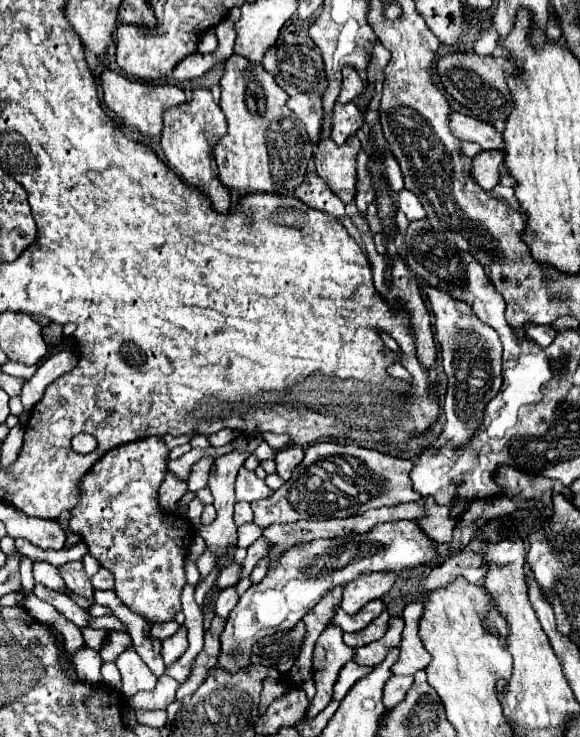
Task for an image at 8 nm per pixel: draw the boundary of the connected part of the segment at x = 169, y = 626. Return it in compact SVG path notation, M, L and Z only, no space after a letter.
M174 620L163 623L155 623L152 626L149 634L156 639L162 640L176 633L179 628L180 625L175 623Z

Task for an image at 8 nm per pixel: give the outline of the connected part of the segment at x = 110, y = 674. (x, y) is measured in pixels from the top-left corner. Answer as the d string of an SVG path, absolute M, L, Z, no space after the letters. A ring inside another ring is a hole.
M104 663L102 665L102 679L106 681L106 685L110 687L120 687L122 681L120 681L120 671L114 663Z

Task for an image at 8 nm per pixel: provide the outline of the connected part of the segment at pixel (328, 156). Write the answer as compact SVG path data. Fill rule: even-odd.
M356 135L348 137L344 145L336 145L330 137L326 137L314 149L316 173L342 201L354 201L358 151L360 151L360 141Z

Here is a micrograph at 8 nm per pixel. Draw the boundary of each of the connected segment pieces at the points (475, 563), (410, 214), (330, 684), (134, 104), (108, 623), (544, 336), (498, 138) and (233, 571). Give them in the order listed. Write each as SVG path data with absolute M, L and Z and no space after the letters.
M460 551L454 557L448 557L442 565L438 565L434 571L428 573L426 579L420 581L420 593L430 593L432 589L440 589L452 581L456 581L456 577L464 577L468 583L472 585L480 585L484 581L484 563L482 557L474 551Z
M402 189L402 191L398 193L396 201L398 201L398 209L400 209L400 211L410 219L410 221L426 217L426 213L424 213L424 209L422 209L422 205L420 205L418 197L416 197L412 191Z
M328 627L320 639L316 641L314 649L314 681L316 681L316 695L310 701L306 717L314 719L334 695L334 683L338 679L340 669L354 659L354 649L350 649L342 641L344 631L340 627Z
M110 69L102 71L102 91L104 91L104 103L126 127L142 131L152 137L162 133L162 111L168 109L170 105L182 105L186 101L184 91L178 89L176 85L140 83L140 81L132 81L124 75L118 75Z
M115 616L93 617L89 627L127 632L125 625Z
M528 325L526 333L532 341L536 341L542 347L548 347L556 337L556 331L552 325Z
M452 111L450 117L450 129L452 135L460 141L474 141L482 149L502 149L502 133L498 133L490 123L478 121L474 117L466 117L462 113Z
M232 563L230 567L226 567L226 569L222 569L222 575L220 575L220 587L224 589L224 587L232 587L232 585L238 585L238 581L242 579L240 577L240 573L242 573L242 565L240 563Z

